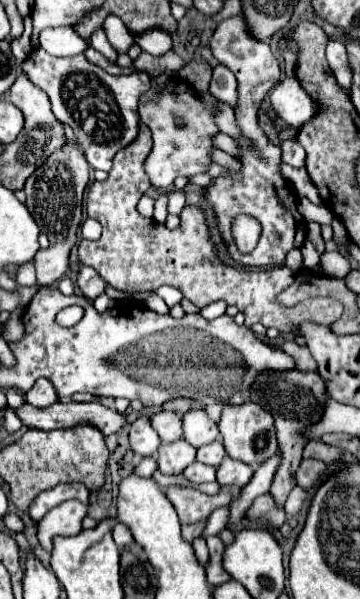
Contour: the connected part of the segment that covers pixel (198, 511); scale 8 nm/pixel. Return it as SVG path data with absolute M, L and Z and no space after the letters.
M170 485L164 489L164 493L166 493L168 501L174 505L182 525L206 521L218 507L226 507L232 499L228 487L222 487L218 495L206 495L192 487Z

